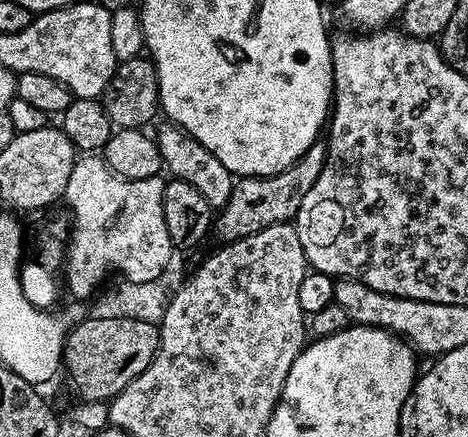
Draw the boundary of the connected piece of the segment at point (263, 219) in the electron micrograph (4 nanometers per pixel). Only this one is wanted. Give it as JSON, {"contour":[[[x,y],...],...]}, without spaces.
{"contour":[[[317,139],[308,148],[306,155],[302,155],[302,159],[298,159],[278,175],[239,178],[232,186],[230,199],[224,204],[223,209],[215,214],[215,236],[220,236],[221,242],[231,243],[254,235],[266,227],[291,222],[295,218],[298,207],[302,207],[302,199],[306,199],[310,187],[314,187],[314,183],[318,180],[318,175],[322,175],[327,154],[327,144]]]}

